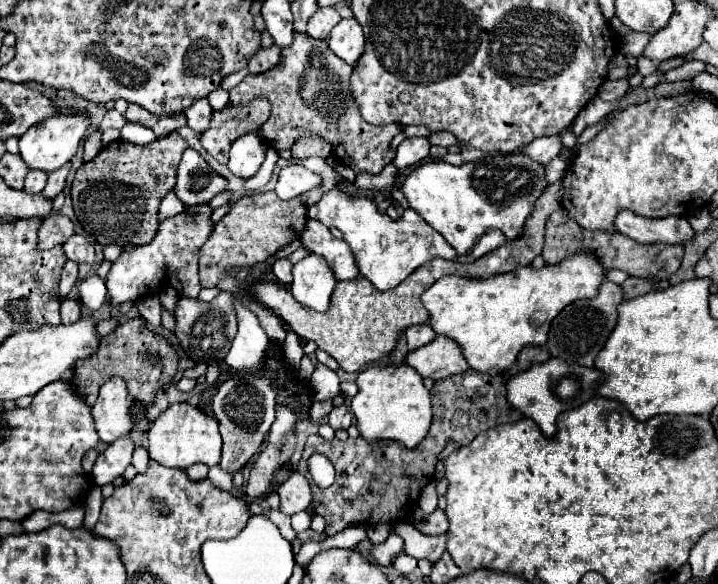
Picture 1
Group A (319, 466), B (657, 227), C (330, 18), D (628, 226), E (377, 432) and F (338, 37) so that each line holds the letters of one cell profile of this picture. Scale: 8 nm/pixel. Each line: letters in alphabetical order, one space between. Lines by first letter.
A
B D
C
E
F

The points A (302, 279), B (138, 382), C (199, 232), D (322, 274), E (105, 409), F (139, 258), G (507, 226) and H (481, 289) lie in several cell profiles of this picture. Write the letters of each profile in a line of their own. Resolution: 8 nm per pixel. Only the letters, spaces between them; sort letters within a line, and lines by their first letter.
A D
B
C F
E
G
H

